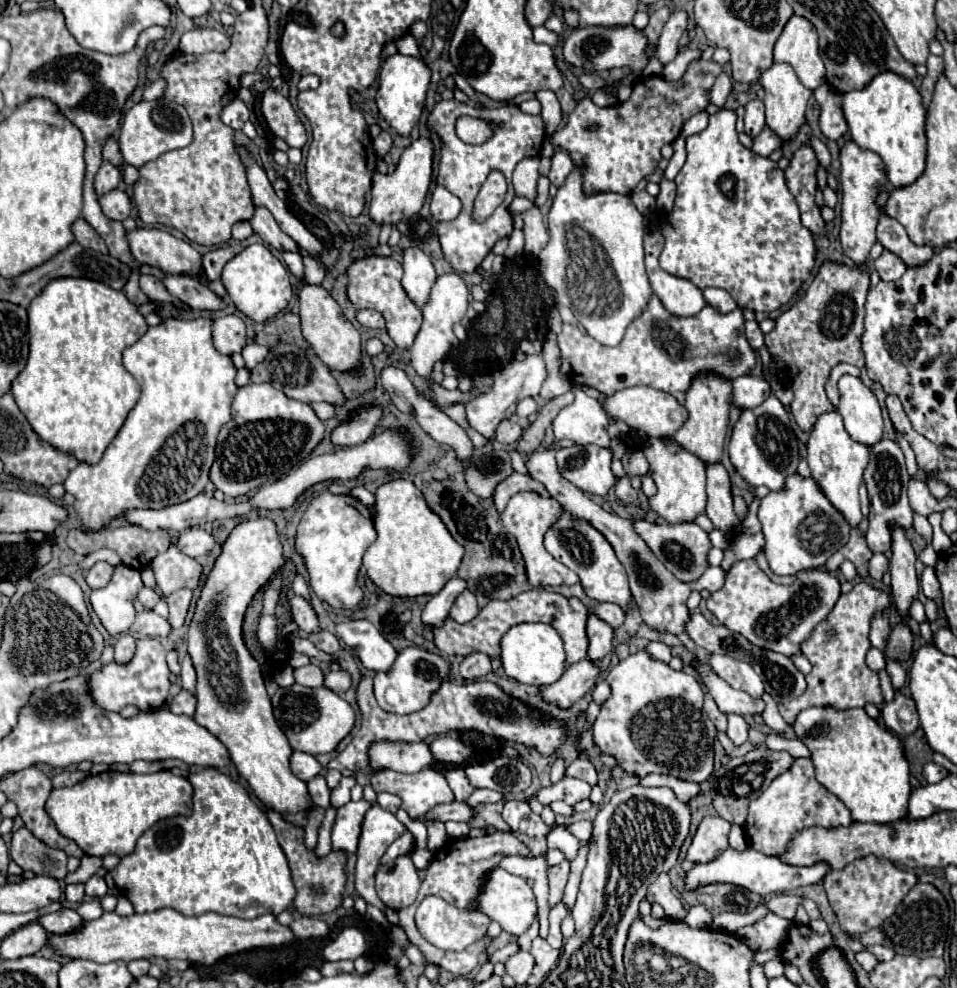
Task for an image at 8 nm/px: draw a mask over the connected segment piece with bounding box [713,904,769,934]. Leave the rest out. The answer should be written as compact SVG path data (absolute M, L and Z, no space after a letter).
M761 904L757 910L753 910L753 912L749 912L749 914L731 914L731 912L725 912L725 914L719 914L719 916L715 916L713 918L713 928L715 930L721 930L721 932L737 932L739 928L743 928L743 926L751 926L751 924L755 924L759 918L763 918L765 914L767 914L769 910L767 910L767 906L765 904Z

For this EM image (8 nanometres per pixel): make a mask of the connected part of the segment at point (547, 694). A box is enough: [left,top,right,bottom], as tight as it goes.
[539,660,599,708]

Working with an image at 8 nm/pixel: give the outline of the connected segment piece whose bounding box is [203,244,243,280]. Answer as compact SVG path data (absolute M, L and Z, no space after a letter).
M231 244L231 246L221 246L217 250L211 250L203 256L203 272L209 280L219 280L223 266L243 250L241 244Z

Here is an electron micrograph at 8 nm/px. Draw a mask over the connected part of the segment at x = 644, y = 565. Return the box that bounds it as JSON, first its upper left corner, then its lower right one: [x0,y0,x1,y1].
[527,448,689,634]

